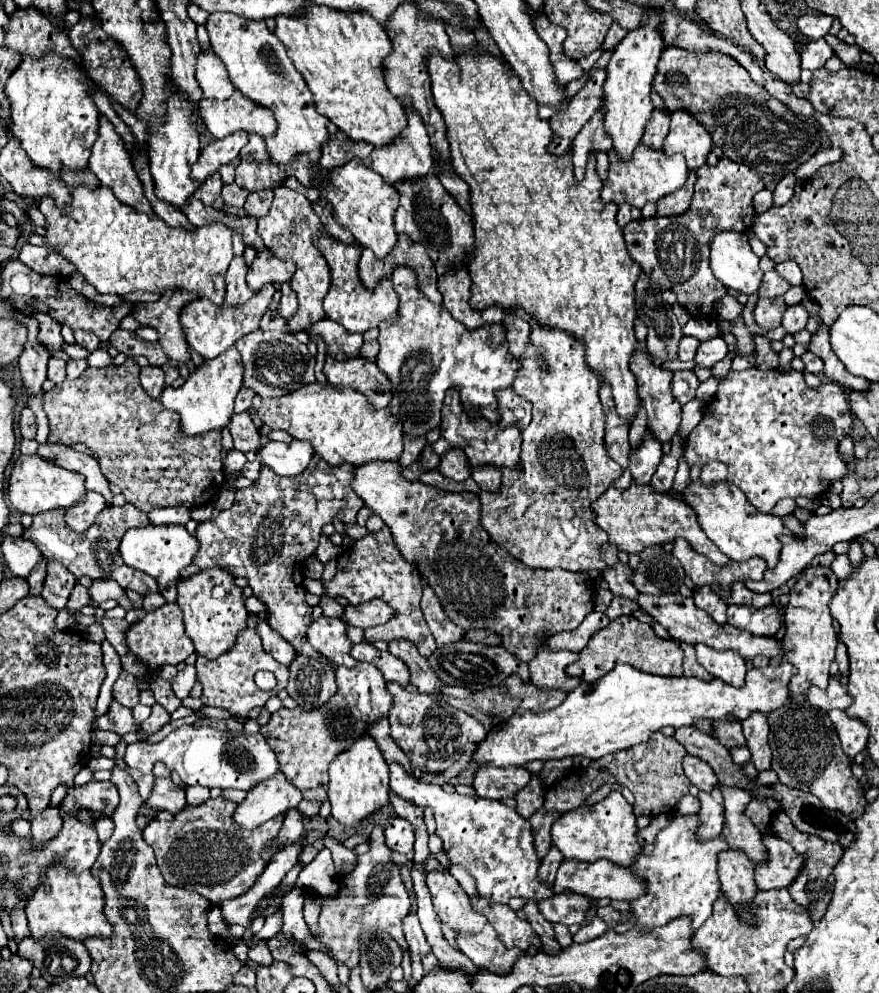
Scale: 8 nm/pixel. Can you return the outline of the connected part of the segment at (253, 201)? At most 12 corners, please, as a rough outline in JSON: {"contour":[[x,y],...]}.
{"contour":[[252,191],[244,211],[264,217],[272,205],[274,191]]}

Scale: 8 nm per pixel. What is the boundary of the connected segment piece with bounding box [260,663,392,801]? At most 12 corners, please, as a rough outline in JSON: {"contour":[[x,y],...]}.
{"contour":[[372,663],[338,667],[326,707],[280,707],[260,727],[304,799],[392,709]]}

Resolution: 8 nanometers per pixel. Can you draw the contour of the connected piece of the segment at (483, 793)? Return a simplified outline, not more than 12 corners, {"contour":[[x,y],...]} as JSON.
{"contour":[[480,767],[474,789],[502,801],[530,781],[524,767]]}

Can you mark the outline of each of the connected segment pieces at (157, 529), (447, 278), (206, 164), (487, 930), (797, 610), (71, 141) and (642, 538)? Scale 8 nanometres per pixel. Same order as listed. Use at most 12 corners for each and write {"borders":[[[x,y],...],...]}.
{"borders":[[[182,525],[128,529],[120,555],[168,603],[198,541]],[[464,267],[438,279],[444,307],[468,329],[504,321],[502,307],[476,311]],[[246,131],[212,141],[192,165],[192,179],[202,183],[238,157],[248,143]],[[486,925],[456,933],[458,949],[496,975],[512,971],[520,949],[504,947]],[[806,567],[784,611],[794,701],[826,689],[838,643],[828,601],[838,577]],[[22,55],[12,135],[52,173],[88,167],[98,85],[82,63]],[[652,485],[610,487],[592,503],[626,553],[684,537],[716,565],[730,559],[696,513]]]}

